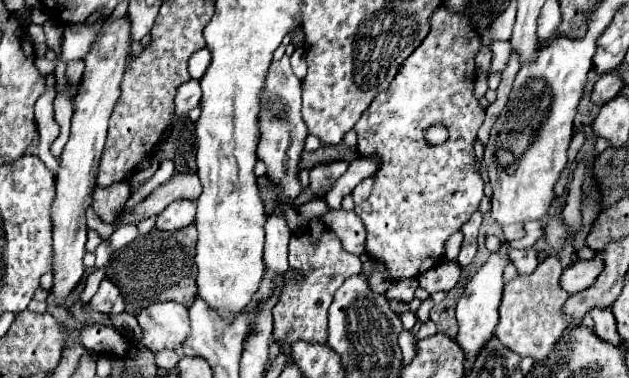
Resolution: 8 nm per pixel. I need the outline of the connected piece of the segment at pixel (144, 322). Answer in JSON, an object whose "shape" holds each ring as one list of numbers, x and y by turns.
{"shape":[[156,302,136,314,150,350,176,350,190,332,188,310,178,302]]}

